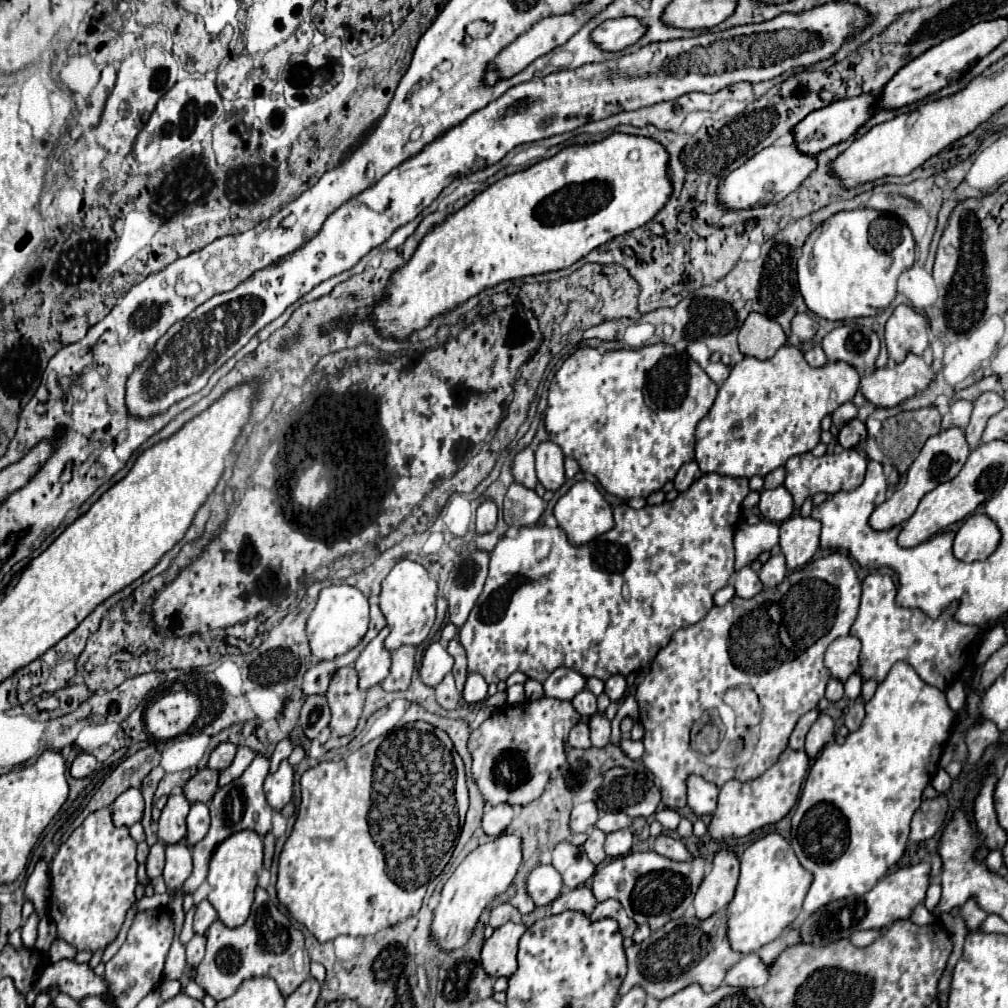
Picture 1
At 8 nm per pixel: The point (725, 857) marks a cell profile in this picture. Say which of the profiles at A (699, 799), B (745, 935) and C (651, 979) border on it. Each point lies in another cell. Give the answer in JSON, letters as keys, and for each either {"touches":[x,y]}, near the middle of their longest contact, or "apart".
{"A":"apart","B":{"touches":[736,883]},"C":{"touches":[708,915]}}

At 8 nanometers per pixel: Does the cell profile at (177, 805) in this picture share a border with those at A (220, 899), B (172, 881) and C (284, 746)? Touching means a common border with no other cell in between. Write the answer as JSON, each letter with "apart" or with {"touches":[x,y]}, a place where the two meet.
{"A":"apart","B":{"touches":[174,843]},"C":"apart"}

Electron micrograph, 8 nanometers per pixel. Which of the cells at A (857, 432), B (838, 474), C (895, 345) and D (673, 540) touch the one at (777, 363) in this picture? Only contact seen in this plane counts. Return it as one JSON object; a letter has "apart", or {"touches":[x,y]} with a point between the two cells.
{"A":"apart","B":{"touches":[796,455]},"C":"apart","D":{"touches":[726,474]}}

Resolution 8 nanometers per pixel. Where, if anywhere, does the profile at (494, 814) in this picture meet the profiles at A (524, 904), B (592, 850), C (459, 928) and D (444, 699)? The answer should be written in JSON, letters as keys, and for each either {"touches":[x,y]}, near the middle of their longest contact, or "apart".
{"A":"apart","B":"apart","C":{"touches":[498,835]},"D":"apart"}

